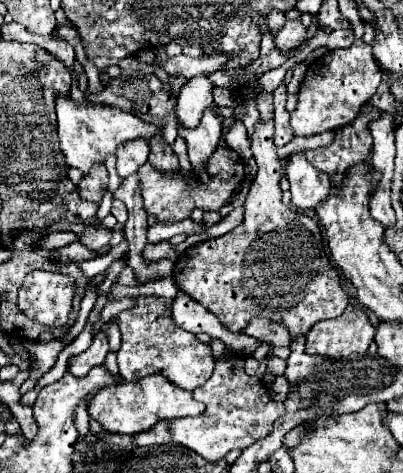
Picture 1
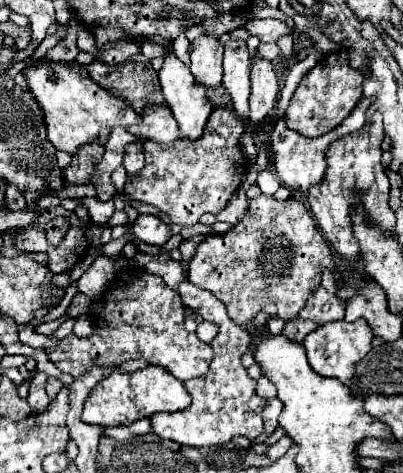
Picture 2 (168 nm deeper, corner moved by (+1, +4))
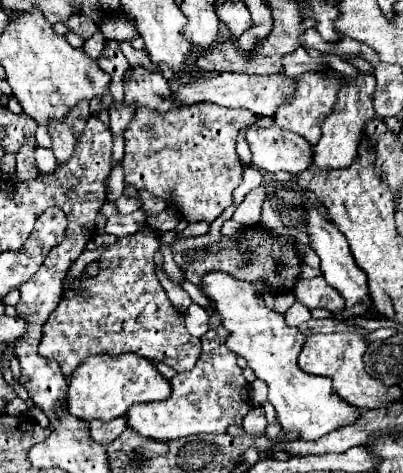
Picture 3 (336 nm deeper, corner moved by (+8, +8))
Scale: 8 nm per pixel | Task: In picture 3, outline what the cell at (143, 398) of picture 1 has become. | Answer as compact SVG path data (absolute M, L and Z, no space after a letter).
M122 354L122 356L92 356L86 358L78 368L76 374L70 378L68 388L68 412L80 420L114 420L124 416L130 406L142 402L160 402L172 394L170 382L156 370L156 366L136 354Z

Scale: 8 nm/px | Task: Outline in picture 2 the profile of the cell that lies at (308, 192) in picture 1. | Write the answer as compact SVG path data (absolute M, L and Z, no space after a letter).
M375 96L371 98L361 98L359 104L355 106L355 110L351 112L351 116L347 120L343 120L343 124L339 124L335 130L319 136L319 138L305 138L305 136L299 136L297 132L291 132L285 124L283 124L283 118L277 122L277 126L271 130L267 142L271 146L271 156L273 156L273 162L275 162L275 170L277 170L277 176L281 178L281 182L289 188L297 188L297 190L303 190L307 192L313 184L317 184L321 178L323 178L323 170L325 170L325 150L331 142L335 142L337 138L345 136L345 134L351 134L353 130L359 130L365 126L365 112L369 110L369 106L375 102Z

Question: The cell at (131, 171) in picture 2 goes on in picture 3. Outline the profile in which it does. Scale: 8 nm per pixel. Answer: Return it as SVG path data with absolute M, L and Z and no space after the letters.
M114 102L110 106L110 130L114 136L122 136L124 130L128 128L128 122L134 116L132 106L124 106L122 102Z

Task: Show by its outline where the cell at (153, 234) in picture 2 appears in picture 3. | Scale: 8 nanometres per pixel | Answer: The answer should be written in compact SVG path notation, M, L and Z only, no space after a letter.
M136 210L128 216L122 216L122 214L114 214L106 220L106 234L114 234L114 236L128 236L128 234L134 234L138 232L140 228L146 226L146 214L142 210Z

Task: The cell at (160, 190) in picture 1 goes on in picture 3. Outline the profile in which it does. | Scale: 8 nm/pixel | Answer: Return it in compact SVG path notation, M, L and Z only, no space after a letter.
M212 102L172 108L164 116L158 116L148 108L136 108L136 114L124 132L124 182L166 200L188 222L212 222L232 204L232 190L242 180L236 138L238 130L254 120L254 112L232 110Z

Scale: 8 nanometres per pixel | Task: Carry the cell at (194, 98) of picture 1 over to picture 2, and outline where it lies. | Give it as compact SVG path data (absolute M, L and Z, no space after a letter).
M201 34L189 44L189 56L191 56L191 72L199 84L207 88L221 86L223 76L223 44L219 42L219 36Z

